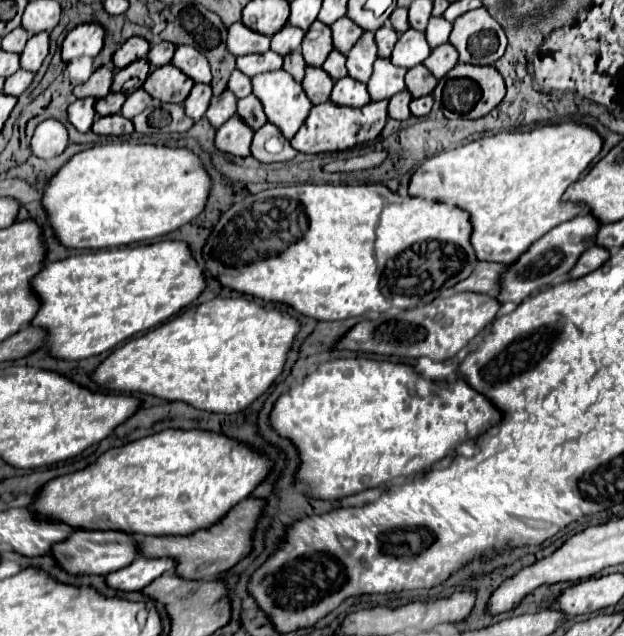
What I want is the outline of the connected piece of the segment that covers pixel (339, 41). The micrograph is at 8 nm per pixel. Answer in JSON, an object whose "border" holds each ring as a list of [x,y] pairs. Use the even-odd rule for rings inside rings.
{"border":[[[348,16],[340,18],[338,22],[332,24],[332,38],[334,38],[334,48],[340,50],[342,54],[348,54],[350,48],[356,44],[356,40],[360,38],[364,30],[360,26],[356,26],[356,22],[352,22]]]}

